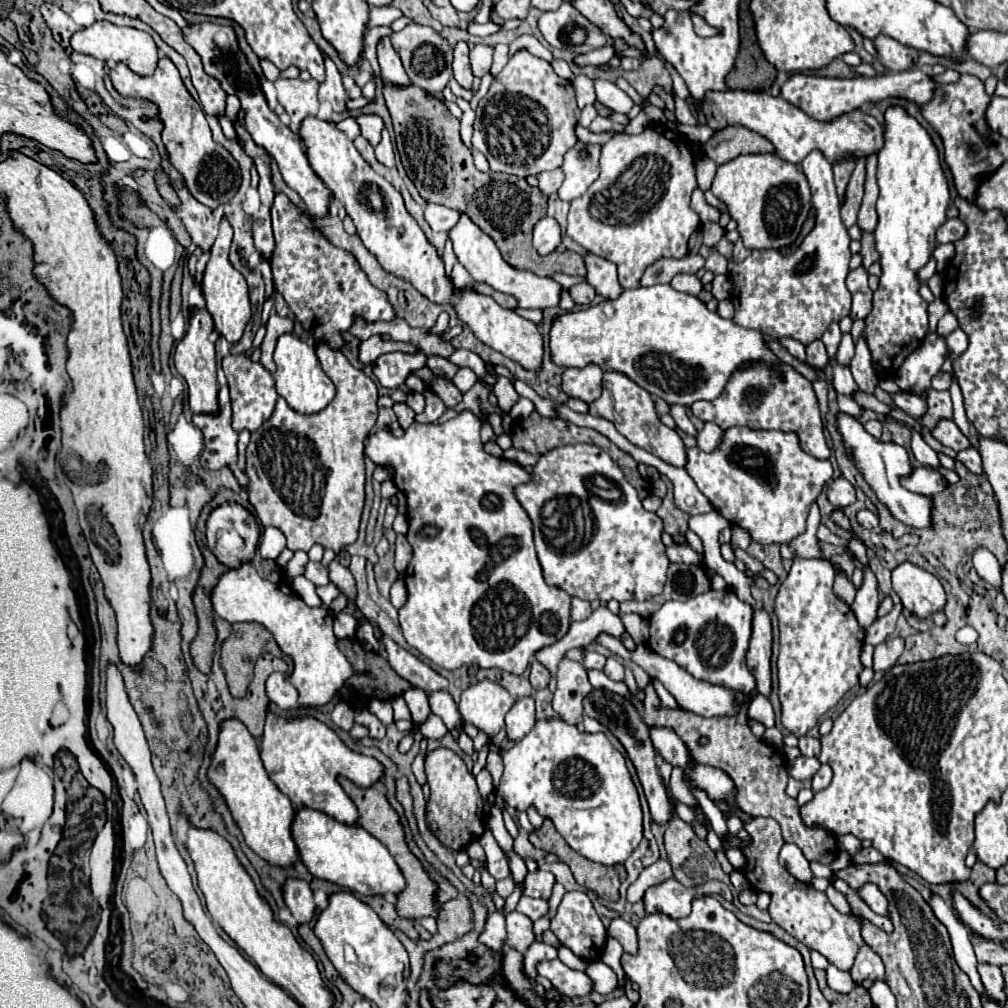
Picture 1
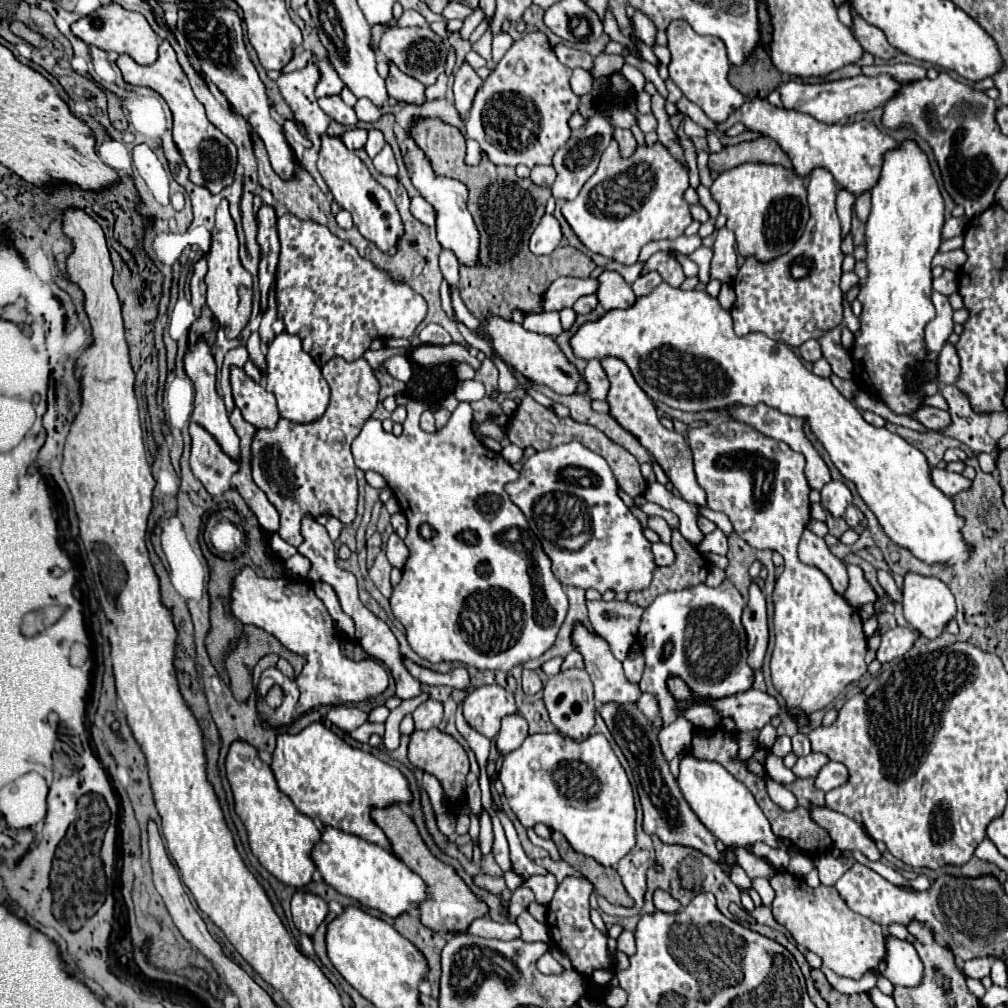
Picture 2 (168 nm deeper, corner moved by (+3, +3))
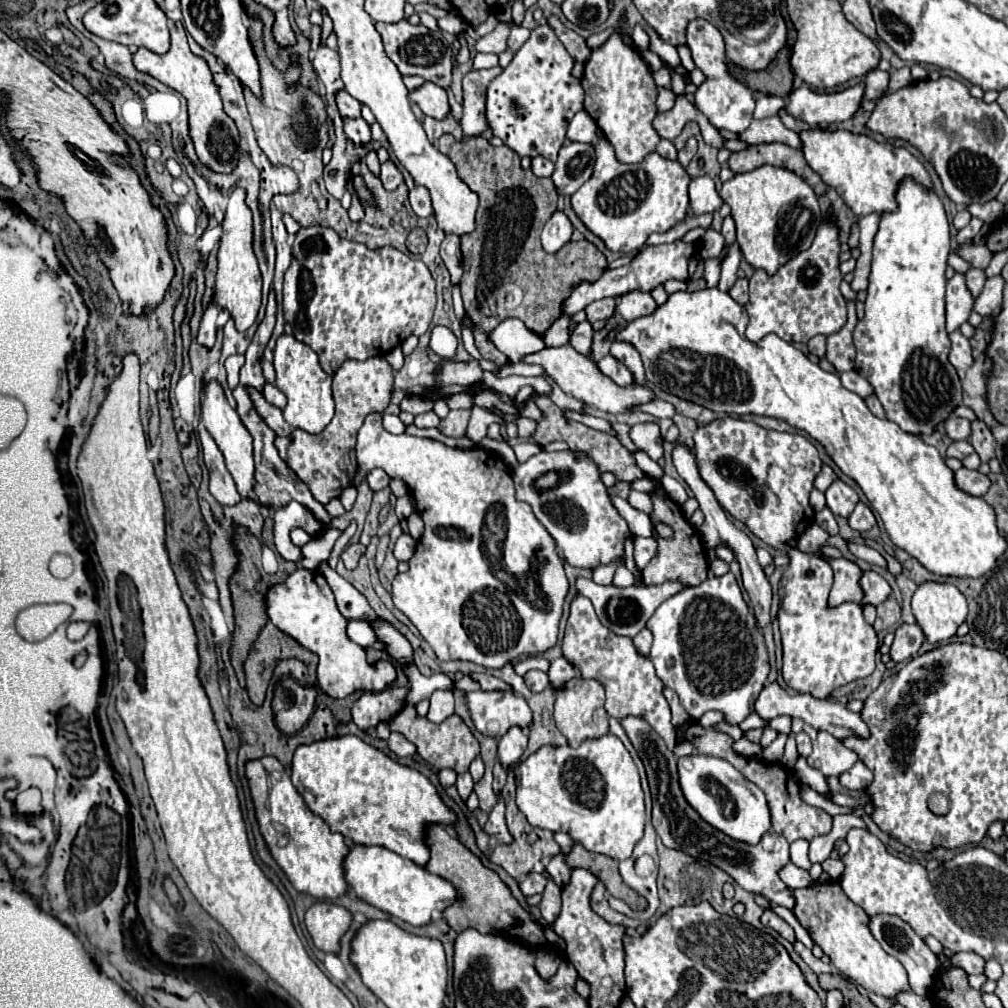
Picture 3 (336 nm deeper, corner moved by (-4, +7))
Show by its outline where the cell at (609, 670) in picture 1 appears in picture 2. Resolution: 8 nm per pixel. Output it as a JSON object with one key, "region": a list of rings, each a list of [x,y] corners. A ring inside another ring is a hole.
{"region":[[[576,621],[572,627],[572,645],[574,645],[574,651],[578,651],[582,655],[584,669],[594,683],[596,703],[600,703],[600,705],[604,705],[604,703],[638,703],[638,699],[642,695],[638,683],[630,683],[626,679],[622,663],[612,655],[608,643],[600,635],[592,635],[580,621]]]}

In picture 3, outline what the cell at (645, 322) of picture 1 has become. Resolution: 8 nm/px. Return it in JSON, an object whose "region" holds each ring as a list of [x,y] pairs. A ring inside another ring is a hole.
{"region":[[[711,287],[693,293],[671,293],[663,305],[657,305],[655,313],[643,315],[625,325],[617,325],[607,333],[607,339],[631,343],[643,359],[647,381],[669,395],[697,403],[715,413],[767,415],[807,431],[825,447],[835,465],[847,477],[857,481],[869,503],[883,519],[885,531],[891,541],[897,547],[905,549],[931,573],[981,577],[995,567],[995,561],[1007,549],[1007,543],[997,533],[995,513],[991,505],[987,505],[981,497],[971,497],[957,489],[953,471],[945,465],[945,459],[933,445],[923,443],[917,435],[905,433],[889,419],[875,417],[859,395],[847,391],[841,385],[839,375],[823,371],[791,343],[783,341],[775,333],[765,335],[765,339],[753,343],[745,337],[745,327],[745,307],[735,303],[729,293]]]}

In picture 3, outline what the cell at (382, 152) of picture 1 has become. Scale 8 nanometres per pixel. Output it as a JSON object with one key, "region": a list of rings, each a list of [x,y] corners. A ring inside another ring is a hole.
{"region":[[[391,159],[381,165],[381,175],[379,175],[379,179],[381,179],[383,187],[389,189],[389,191],[391,191],[391,189],[397,189],[397,187],[403,183],[403,175],[401,175],[401,171],[397,169],[397,165],[395,165]]]}

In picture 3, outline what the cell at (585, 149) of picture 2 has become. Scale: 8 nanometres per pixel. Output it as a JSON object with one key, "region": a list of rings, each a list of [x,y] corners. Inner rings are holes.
{"region":[[[569,141],[561,147],[555,173],[551,177],[559,195],[573,195],[591,177],[591,169],[595,167],[593,159],[595,149],[589,143]]]}

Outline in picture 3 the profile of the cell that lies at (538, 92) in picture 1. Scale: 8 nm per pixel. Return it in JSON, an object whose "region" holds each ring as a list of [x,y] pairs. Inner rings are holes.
{"region":[[[539,25],[531,31],[529,41],[513,55],[513,61],[503,69],[501,75],[497,75],[489,87],[487,87],[487,125],[493,131],[495,137],[499,137],[509,149],[513,149],[519,157],[545,157],[555,161],[557,151],[565,143],[567,127],[573,115],[583,107],[585,91],[581,87],[581,79],[573,77],[571,69],[575,65],[575,59],[565,51],[561,41],[557,39],[551,25]]]}

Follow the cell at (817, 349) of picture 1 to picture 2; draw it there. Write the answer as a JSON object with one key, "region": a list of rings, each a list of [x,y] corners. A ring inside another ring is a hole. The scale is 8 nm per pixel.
{"region":[[[810,339],[810,341],[806,341],[804,345],[800,345],[800,353],[802,353],[802,357],[804,357],[806,361],[810,361],[810,363],[814,363],[814,361],[818,361],[818,359],[822,357],[820,343],[818,343],[816,339]]]}

